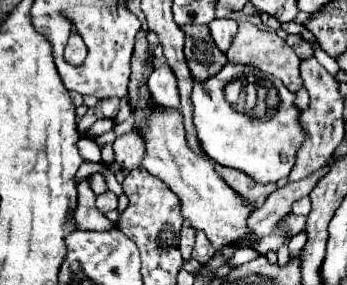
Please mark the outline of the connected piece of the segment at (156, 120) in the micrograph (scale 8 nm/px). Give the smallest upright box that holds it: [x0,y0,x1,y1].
[128,29,306,255]

